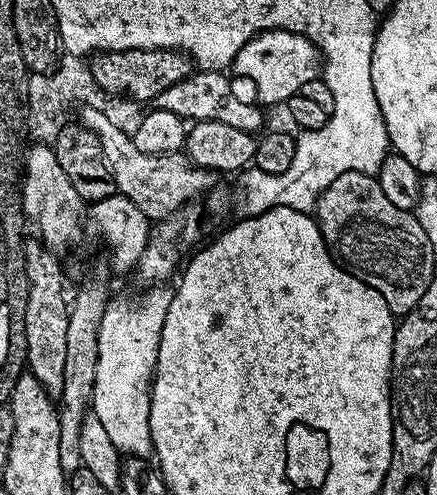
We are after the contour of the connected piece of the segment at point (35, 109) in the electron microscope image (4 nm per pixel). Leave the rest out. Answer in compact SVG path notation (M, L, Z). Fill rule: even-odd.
M64 52L56 70L47 74L30 72L26 99L26 130L34 138L33 141L41 145L51 145L57 139L59 131L69 122L67 109L69 101L73 99L77 105L84 105L91 109L103 111L111 125L118 126L119 131L133 135L140 128L144 115L142 104L125 96L107 94L100 89L92 76L88 62L80 55Z

